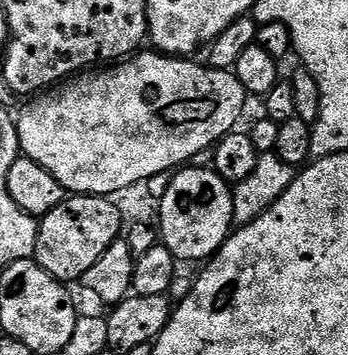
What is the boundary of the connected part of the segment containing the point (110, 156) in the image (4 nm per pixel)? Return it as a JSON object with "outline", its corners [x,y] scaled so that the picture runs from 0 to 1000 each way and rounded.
{"outline":[[[454,141],[431,144],[402,144],[397,152],[333,177],[328,189],[296,186],[282,197],[250,197],[236,208],[218,208],[178,228],[167,242],[80,279],[69,290],[78,296],[49,315],[63,437],[129,468],[129,479],[141,479],[141,490],[152,490],[164,501],[164,513],[175,513],[175,524],[193,532],[195,544],[310,555],[328,538],[356,532],[359,524],[374,524],[388,513],[434,513],[443,510],[443,496],[457,496],[466,485],[489,487],[494,479],[529,470],[540,456],[557,454],[549,451],[557,439],[578,437],[592,417],[595,425],[615,420],[635,386],[655,383],[661,372],[678,369],[690,358],[687,335],[695,332],[698,313],[710,304],[716,273],[704,242],[693,242],[693,231],[675,217],[672,200],[649,192],[609,192],[583,175],[557,180],[557,166],[483,158]]]}

